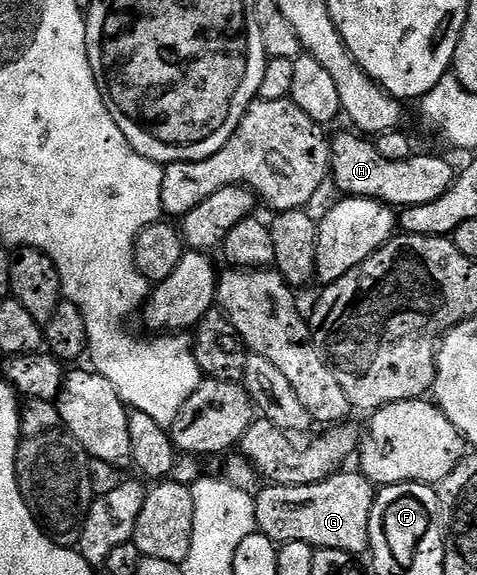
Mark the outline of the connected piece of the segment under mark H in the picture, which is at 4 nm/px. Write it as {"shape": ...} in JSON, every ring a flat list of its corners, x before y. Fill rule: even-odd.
{"shape":[[356,130,340,132,331,137,332,171,331,183,341,188,345,197,361,196,367,200,378,200,396,210,426,206,426,202,438,202,456,180,457,169,452,169,448,160,440,156,418,156,411,154,401,161,390,161,376,148,367,135]]}

